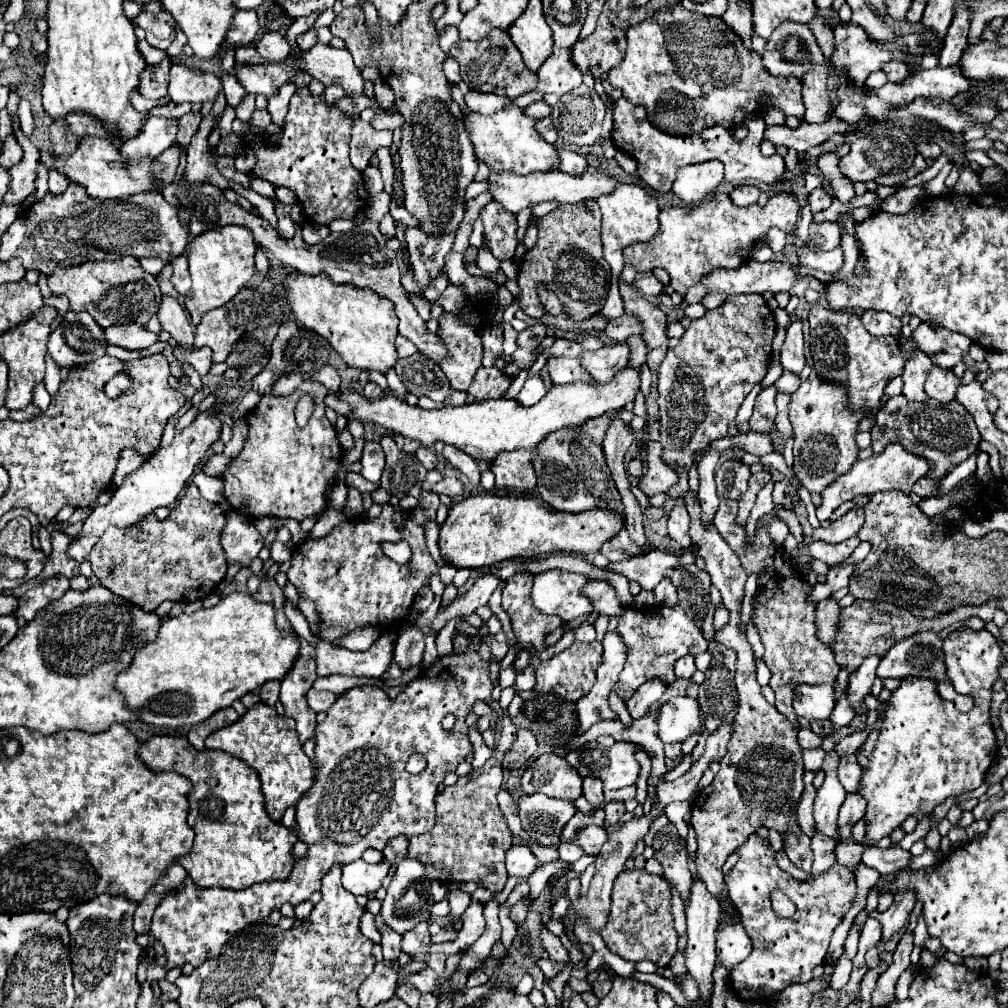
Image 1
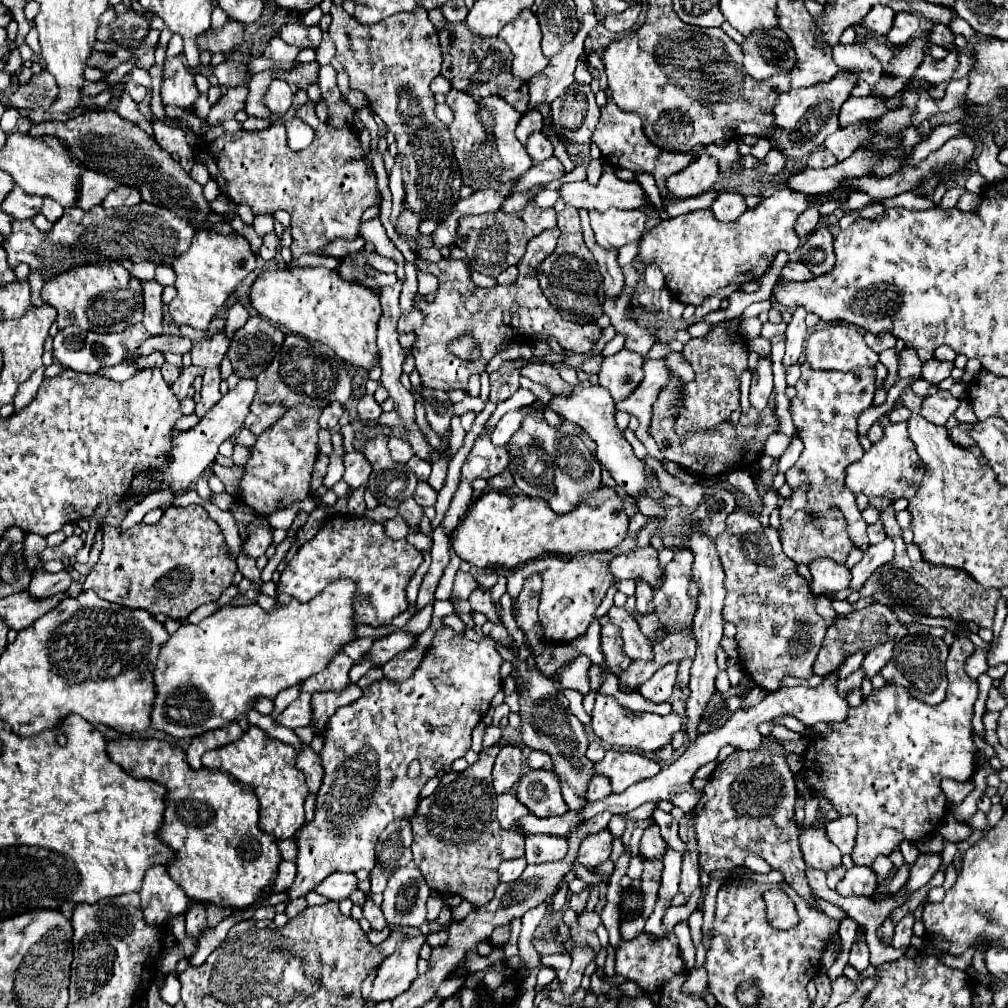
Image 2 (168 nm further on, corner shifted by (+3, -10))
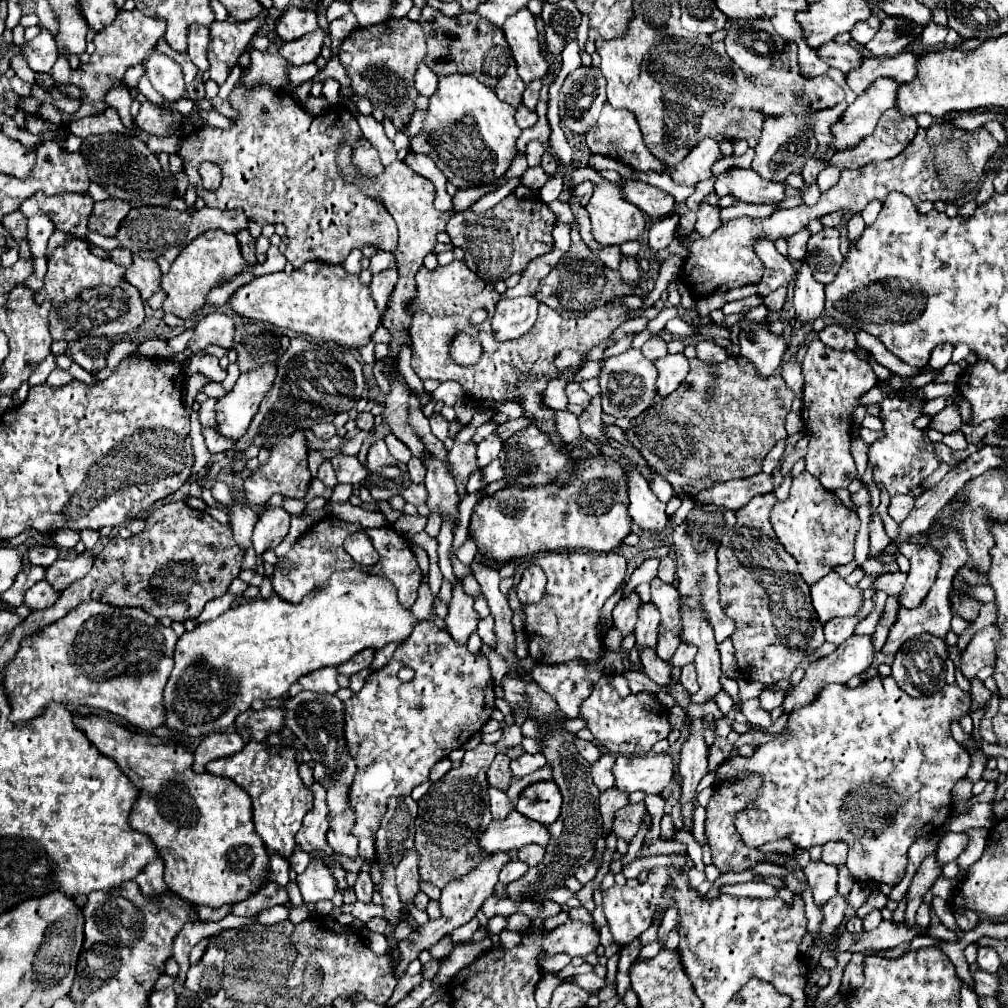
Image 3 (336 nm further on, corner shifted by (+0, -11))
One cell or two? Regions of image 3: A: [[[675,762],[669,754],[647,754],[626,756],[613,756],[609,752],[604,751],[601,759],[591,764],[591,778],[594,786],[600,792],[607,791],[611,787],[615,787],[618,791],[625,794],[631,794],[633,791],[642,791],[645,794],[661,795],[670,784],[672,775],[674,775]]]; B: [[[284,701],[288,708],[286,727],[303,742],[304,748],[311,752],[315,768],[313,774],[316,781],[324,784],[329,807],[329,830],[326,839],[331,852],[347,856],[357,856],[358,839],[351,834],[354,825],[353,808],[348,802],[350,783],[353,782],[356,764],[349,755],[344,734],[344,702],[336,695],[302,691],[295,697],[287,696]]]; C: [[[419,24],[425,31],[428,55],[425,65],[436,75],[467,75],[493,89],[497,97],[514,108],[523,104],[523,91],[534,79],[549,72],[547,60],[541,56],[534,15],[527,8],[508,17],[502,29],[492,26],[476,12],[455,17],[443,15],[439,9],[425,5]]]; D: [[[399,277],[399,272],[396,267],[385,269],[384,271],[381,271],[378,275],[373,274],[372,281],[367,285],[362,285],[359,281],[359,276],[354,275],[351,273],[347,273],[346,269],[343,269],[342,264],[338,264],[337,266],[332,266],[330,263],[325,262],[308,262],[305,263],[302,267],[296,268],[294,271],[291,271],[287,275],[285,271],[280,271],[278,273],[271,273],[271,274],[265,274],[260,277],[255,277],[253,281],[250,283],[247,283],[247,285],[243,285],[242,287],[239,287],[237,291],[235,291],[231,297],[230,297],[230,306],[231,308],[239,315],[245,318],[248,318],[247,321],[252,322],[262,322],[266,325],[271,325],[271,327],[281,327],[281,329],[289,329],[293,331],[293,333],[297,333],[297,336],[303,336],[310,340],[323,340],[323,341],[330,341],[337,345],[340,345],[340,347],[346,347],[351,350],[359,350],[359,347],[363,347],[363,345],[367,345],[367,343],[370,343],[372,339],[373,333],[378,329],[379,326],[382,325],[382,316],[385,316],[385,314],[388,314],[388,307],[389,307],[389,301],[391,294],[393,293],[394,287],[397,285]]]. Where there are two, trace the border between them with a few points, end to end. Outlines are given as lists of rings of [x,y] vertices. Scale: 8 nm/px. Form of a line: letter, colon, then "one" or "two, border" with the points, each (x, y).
A: two, border (616, 756), (611, 768), (614, 785)
B: one
C: two, border (502, 29), (502, 33), (514, 58), (516, 73), (525, 85)
D: two, border (368, 286), (375, 306), (381, 316)

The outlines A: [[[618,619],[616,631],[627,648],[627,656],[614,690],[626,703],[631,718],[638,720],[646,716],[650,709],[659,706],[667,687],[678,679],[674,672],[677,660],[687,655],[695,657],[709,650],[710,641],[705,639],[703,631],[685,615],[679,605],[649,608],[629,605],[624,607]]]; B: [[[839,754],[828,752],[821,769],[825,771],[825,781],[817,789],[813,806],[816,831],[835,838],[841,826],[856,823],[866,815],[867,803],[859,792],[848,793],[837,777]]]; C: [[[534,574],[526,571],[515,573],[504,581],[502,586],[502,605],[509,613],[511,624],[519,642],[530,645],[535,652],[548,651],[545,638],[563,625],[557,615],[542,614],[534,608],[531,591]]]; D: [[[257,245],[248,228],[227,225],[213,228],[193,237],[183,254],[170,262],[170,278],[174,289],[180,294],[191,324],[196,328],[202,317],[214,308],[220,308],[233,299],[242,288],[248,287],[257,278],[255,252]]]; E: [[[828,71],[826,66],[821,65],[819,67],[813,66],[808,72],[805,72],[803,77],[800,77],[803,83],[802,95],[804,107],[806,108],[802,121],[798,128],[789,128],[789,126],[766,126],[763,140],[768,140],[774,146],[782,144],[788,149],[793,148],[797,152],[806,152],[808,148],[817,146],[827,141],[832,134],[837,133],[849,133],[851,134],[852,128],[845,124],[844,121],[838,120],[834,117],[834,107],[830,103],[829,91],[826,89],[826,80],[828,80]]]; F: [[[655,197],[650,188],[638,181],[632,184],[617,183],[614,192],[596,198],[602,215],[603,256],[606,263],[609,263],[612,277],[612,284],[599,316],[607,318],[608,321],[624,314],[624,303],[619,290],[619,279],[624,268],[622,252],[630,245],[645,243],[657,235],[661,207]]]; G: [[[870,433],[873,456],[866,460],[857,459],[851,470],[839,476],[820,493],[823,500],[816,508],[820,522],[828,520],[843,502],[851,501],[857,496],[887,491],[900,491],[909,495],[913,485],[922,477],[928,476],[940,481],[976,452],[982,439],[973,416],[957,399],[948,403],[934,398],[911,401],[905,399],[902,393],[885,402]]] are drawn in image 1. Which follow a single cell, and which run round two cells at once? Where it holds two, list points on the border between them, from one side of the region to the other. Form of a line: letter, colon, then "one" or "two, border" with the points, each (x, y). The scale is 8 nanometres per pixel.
A: two, border (667, 686), (660, 679), (648, 679), (628, 698), (626, 703)
B: two, border (847, 792), (837, 813), (836, 821), (840, 826)
C: one
D: two, border (186, 249), (189, 251), (187, 258), (191, 284), (183, 298)
E: two, border (834, 117), (822, 123), (802, 121)
F: one
G: two, border (873, 455), (891, 442), (900, 443), (908, 451), (920, 455), (928, 463), (927, 475)

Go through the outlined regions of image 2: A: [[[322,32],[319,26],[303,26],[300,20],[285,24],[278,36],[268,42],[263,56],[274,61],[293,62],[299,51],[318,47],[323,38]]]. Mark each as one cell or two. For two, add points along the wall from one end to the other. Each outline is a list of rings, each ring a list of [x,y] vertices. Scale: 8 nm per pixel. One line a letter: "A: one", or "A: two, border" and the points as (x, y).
A: two, border (277, 36), (287, 43), (294, 45), (299, 50)

